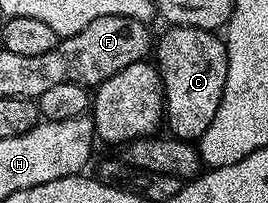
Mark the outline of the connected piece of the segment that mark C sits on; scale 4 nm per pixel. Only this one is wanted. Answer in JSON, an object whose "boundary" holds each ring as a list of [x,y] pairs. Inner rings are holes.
{"boundary":[[[172,25],[164,30],[163,38],[158,38],[154,46],[153,57],[163,80],[165,125],[171,128],[170,136],[195,143],[217,115],[227,74],[227,47],[224,38],[209,29]]]}

